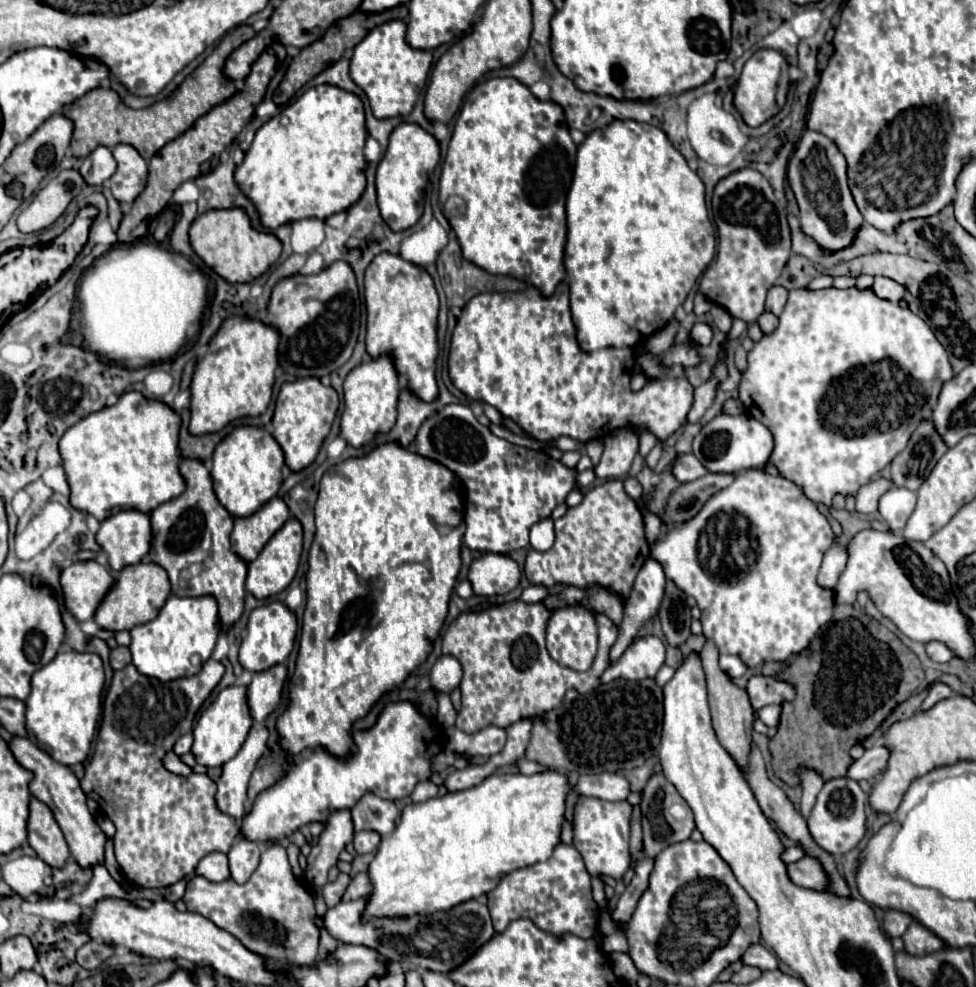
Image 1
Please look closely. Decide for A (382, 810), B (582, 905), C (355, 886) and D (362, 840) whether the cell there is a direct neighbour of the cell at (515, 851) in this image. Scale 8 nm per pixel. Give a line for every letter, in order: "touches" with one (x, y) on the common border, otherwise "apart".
A: touches (395, 827)
B: touches (523, 867)
C: touches (369, 883)
D: touches (378, 844)

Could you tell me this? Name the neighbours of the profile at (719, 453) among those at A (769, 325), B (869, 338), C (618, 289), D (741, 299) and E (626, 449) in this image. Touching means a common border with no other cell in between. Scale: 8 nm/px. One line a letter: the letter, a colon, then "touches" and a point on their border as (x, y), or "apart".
A: apart
B: touches (767, 428)
C: apart
D: apart
E: apart

